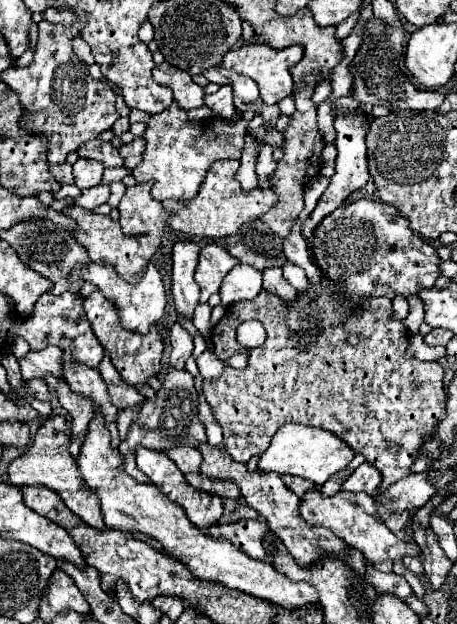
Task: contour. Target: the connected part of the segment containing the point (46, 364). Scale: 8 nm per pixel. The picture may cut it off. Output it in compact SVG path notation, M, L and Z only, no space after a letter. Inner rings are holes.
M46 346L38 352L30 350L24 358L20 358L20 368L24 368L24 372L22 372L24 380L42 378L44 374L62 376L60 358L62 358L62 350L56 346Z

